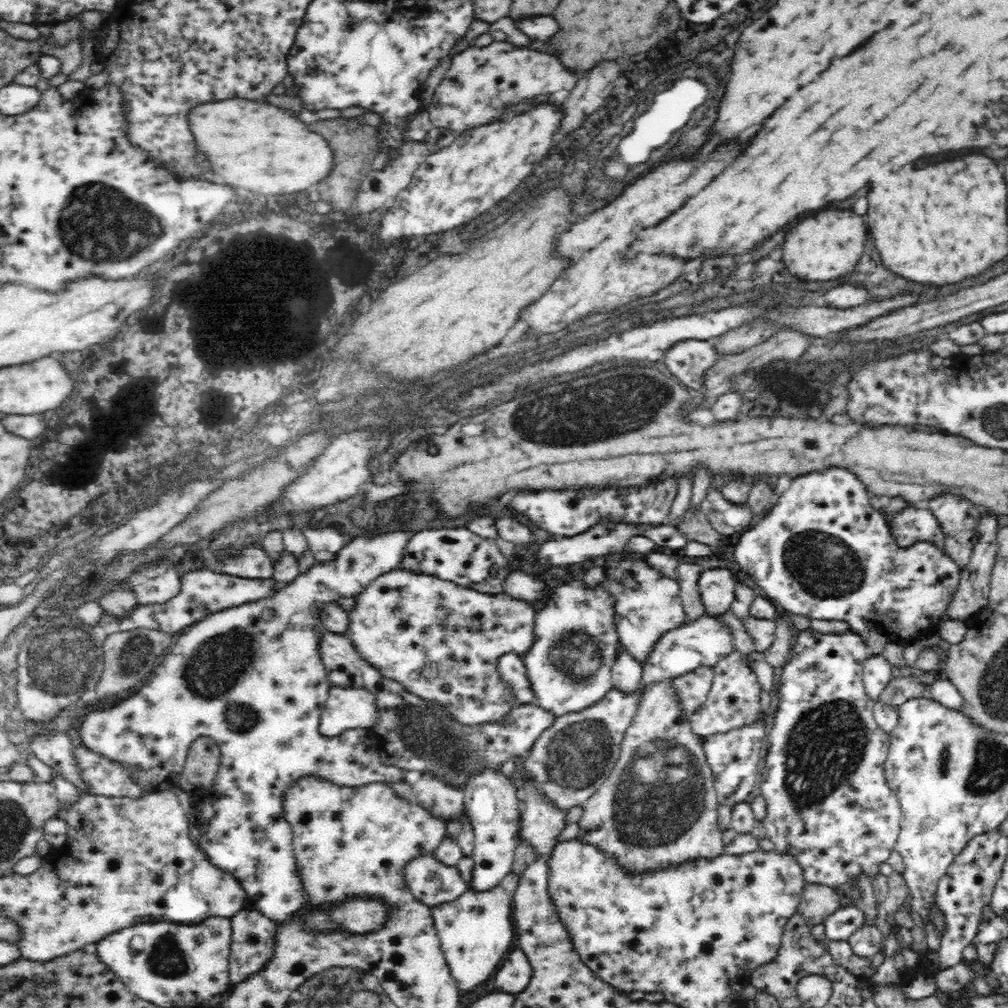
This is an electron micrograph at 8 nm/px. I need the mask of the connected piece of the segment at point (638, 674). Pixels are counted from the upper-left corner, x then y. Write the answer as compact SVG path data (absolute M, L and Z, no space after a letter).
M620 648L616 662L610 667L613 689L627 696L640 695L643 684L643 666Z

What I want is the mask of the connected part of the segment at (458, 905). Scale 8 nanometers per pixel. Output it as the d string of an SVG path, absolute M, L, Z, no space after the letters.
M507 874L496 886L486 890L468 888L456 900L432 909L442 950L462 992L472 990L484 980L489 985L493 972L512 944L512 892L517 877Z

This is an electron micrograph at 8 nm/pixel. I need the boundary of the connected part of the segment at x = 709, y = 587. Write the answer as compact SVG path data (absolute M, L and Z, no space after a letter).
M721 566L707 570L700 576L699 592L706 616L720 619L730 612L736 600L737 582L734 574Z

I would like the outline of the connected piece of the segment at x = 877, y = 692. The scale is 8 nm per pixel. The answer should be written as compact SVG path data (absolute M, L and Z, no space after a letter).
M871 655L864 661L863 685L865 694L871 701L880 700L884 688L892 680L892 667L882 655Z

